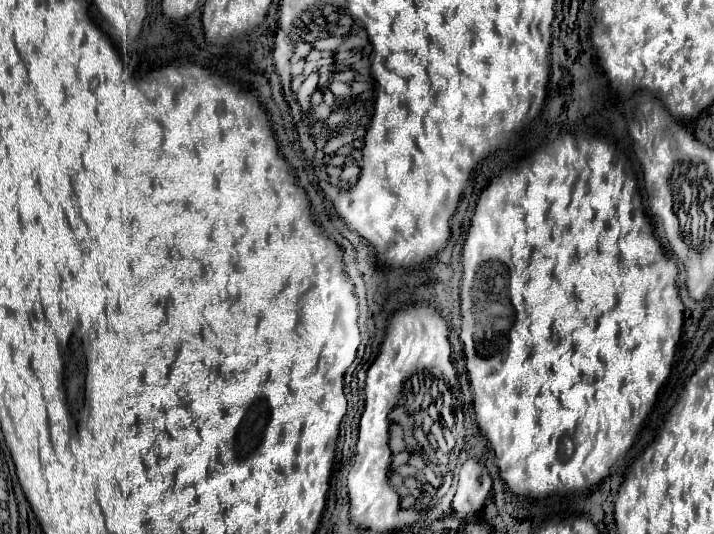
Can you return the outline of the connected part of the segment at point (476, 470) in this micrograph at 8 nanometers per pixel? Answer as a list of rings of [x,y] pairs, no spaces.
[[[468,458],[458,474],[458,490],[452,500],[452,510],[460,518],[474,518],[492,490],[492,478],[480,458]]]

